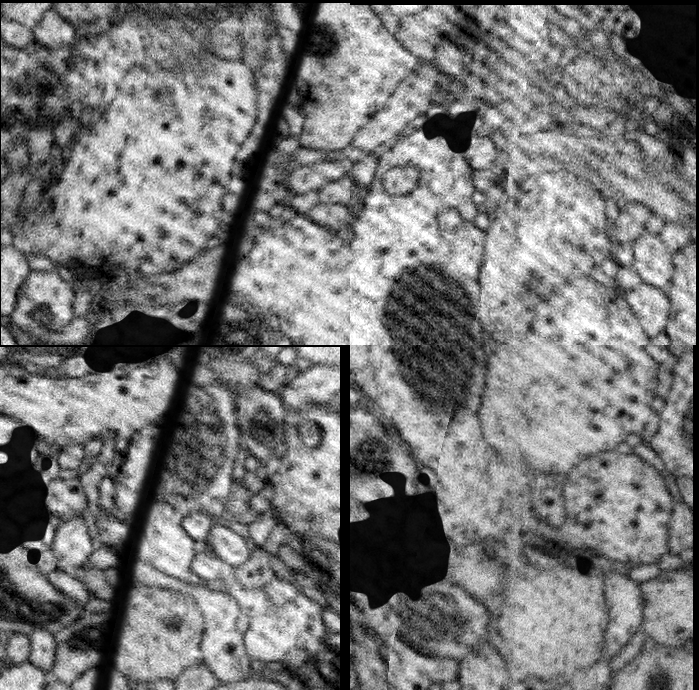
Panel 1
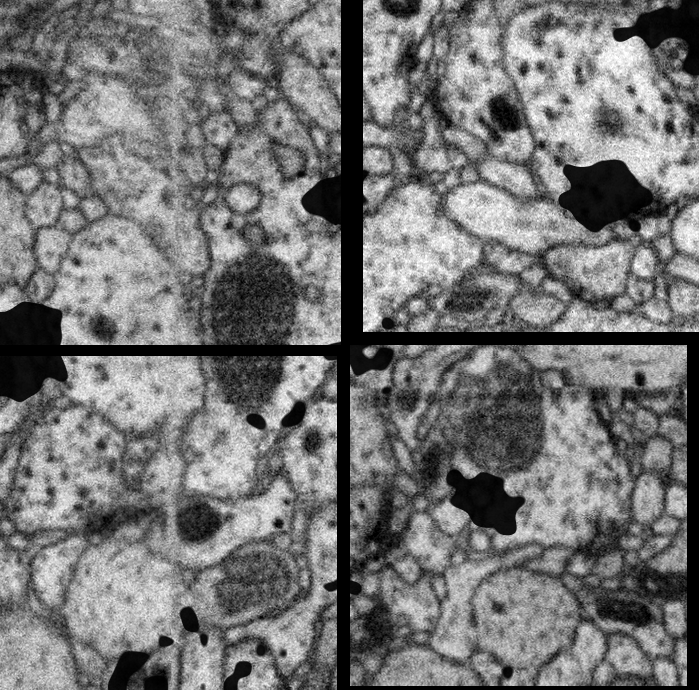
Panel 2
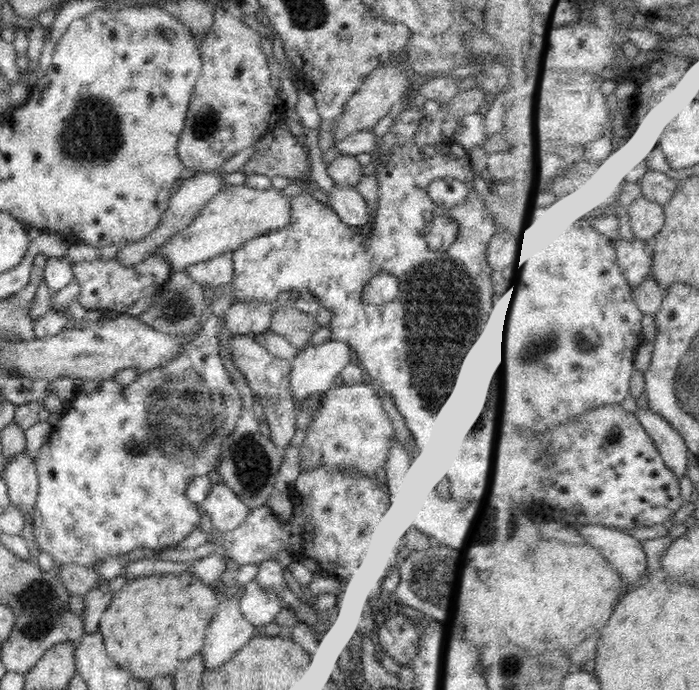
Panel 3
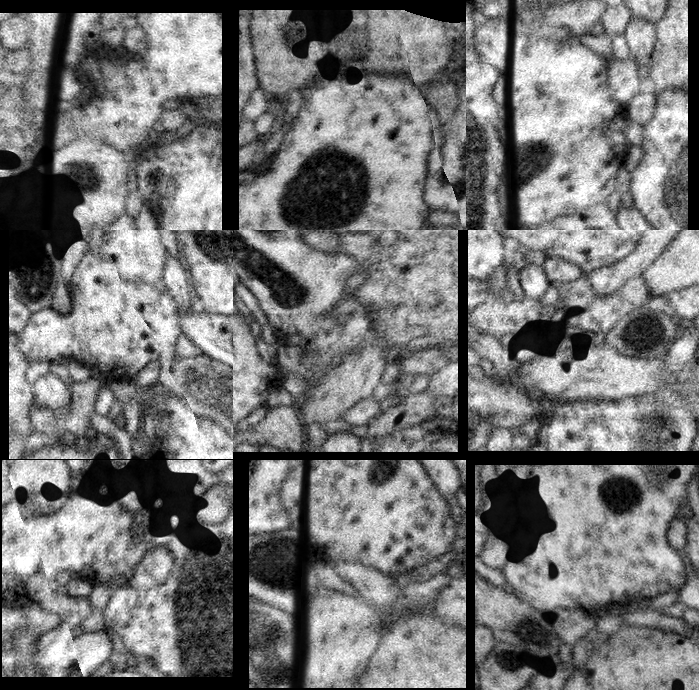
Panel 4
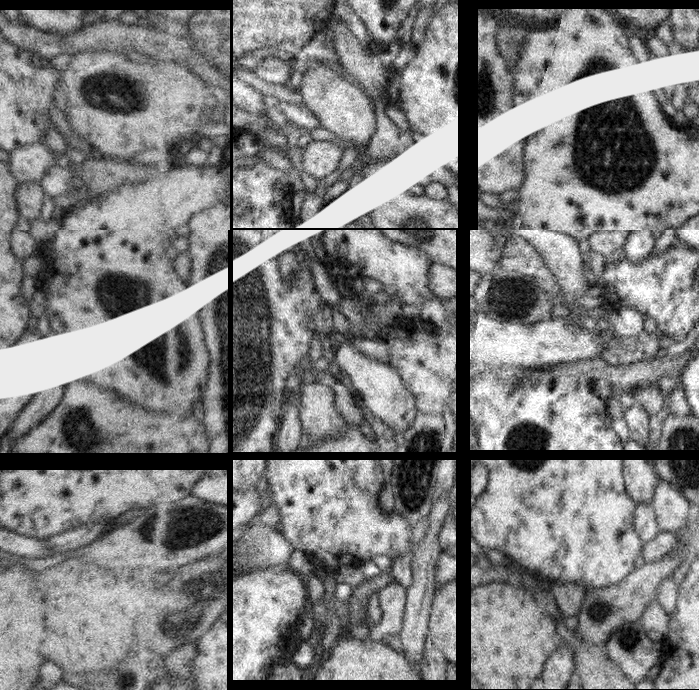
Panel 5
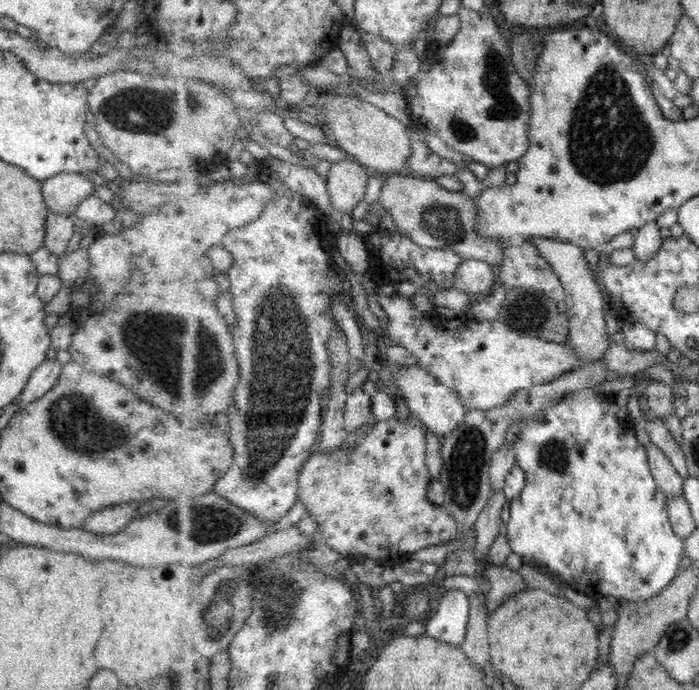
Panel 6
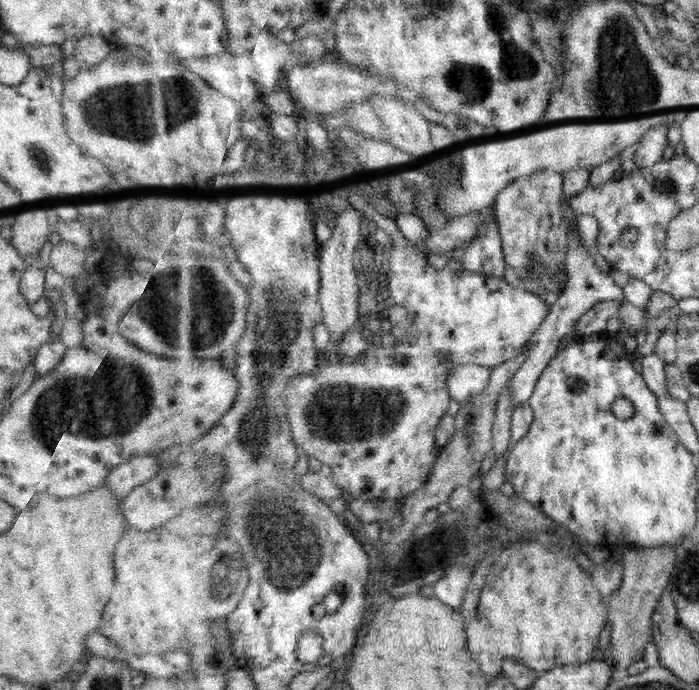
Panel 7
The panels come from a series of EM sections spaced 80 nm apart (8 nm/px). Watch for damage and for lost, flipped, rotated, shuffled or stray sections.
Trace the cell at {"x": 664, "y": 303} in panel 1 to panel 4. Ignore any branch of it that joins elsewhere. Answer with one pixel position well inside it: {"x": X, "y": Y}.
{"x": 623, "y": 74}

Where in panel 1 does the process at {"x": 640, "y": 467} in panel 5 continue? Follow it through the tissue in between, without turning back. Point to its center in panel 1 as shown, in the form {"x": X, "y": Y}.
{"x": 71, "y": 547}

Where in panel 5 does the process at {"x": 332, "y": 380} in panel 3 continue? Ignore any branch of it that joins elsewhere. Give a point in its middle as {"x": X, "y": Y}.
{"x": 386, "y": 395}

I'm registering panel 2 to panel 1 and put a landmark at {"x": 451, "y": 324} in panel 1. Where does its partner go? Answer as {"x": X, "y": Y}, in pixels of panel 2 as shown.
{"x": 234, "y": 302}

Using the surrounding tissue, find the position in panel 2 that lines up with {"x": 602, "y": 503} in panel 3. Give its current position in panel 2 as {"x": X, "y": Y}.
{"x": 78, "y": 507}

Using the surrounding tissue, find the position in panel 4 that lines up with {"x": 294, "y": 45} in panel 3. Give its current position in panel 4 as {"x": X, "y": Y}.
{"x": 283, "y": 323}

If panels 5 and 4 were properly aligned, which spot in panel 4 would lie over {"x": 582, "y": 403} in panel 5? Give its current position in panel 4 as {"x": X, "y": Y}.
{"x": 559, "y": 436}

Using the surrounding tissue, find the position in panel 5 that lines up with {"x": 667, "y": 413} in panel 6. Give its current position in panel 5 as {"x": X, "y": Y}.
{"x": 648, "y": 405}

